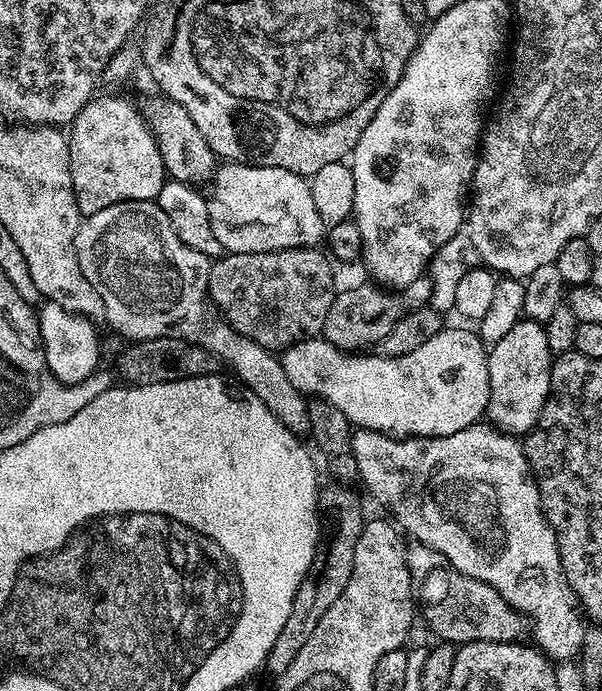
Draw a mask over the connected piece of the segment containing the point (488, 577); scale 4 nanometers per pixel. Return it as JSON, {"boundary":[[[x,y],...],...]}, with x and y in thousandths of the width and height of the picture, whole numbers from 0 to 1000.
{"boundary":[[[792,611],[774,622],[761,622],[761,628],[741,628],[739,631],[688,631],[683,634],[659,634],[648,631],[641,625],[618,625],[613,619],[601,619],[585,627],[585,656],[595,669],[596,699],[605,699],[611,705],[611,712],[631,729],[640,729],[653,741],[656,757],[686,783],[709,787],[724,797],[731,797],[754,821],[767,831],[781,836],[797,838],[811,844],[855,880],[864,890],[880,899],[880,920],[887,928],[889,936],[902,944],[905,951],[919,957],[944,955],[962,951],[963,936],[970,928],[970,910],[973,907],[973,893],[963,878],[963,867],[953,860],[953,854],[940,844],[940,831],[934,825],[934,813],[927,802],[927,784],[914,755],[905,750],[897,725],[897,711],[890,702],[890,695],[884,690],[884,682],[877,673],[877,664],[870,656],[870,644],[855,630],[834,625],[827,619],[817,618],[809,611]]]}

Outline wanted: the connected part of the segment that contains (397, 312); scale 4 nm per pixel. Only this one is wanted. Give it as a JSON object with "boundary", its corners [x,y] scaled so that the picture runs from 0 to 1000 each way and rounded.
{"boundary":[[[611,411],[578,417],[573,423],[571,418],[560,421],[555,437],[548,443],[548,454],[542,454],[537,491],[547,492],[556,504],[563,504],[568,509],[591,512],[600,507],[616,505],[611,504],[616,498],[618,502],[628,501],[635,489],[641,489],[641,483],[654,478],[654,472],[674,450],[673,441],[664,441],[666,430],[656,421]]]}

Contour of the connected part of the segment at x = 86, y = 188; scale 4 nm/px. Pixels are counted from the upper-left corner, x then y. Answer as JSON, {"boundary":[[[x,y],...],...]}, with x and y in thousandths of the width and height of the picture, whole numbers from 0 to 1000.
{"boundary":[[[173,139],[148,145],[145,153],[126,166],[116,181],[113,227],[116,229],[116,258],[123,263],[123,287],[135,314],[153,313],[176,298],[189,298],[204,289],[257,291],[276,259],[269,223],[252,195],[248,175],[233,169],[233,162],[213,145],[199,139]]]}

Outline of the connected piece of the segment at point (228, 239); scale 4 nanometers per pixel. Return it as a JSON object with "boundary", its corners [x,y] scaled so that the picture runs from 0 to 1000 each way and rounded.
{"boundary":[[[372,234],[360,242],[349,271],[352,279],[342,284],[349,327],[374,366],[515,359],[540,346],[542,326],[522,298],[517,265],[495,250],[455,240]]]}

